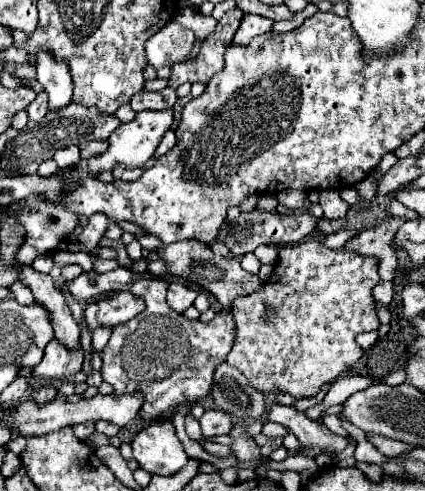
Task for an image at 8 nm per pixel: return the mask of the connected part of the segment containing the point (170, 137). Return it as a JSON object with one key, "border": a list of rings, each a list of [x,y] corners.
{"border":[[[168,129],[168,131],[164,133],[164,137],[162,137],[162,141],[160,141],[154,157],[162,157],[162,155],[164,155],[166,151],[170,151],[174,145],[176,145],[176,131],[174,131],[174,129]]]}

